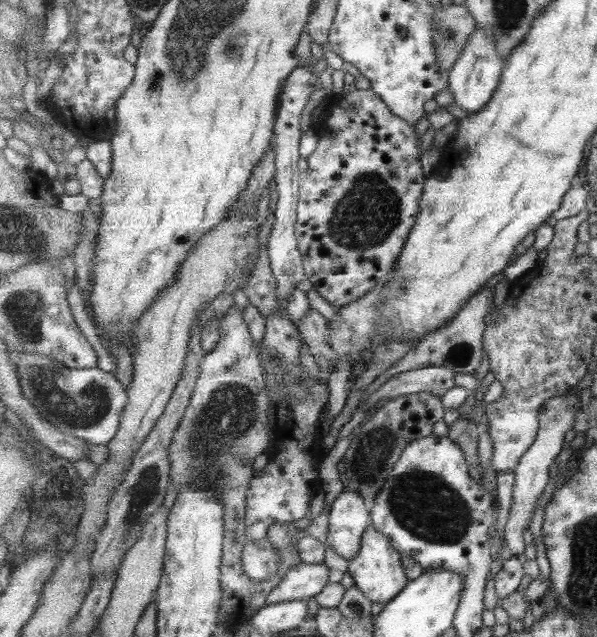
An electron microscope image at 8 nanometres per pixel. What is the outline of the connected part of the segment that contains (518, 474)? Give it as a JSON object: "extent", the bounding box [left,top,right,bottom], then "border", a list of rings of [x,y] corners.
{"extent":[505,394,581,558],"border":[[[567,394],[566,396],[557,396],[550,399],[540,413],[540,432],[538,437],[529,449],[528,453],[521,458],[520,464],[515,468],[515,484],[513,486],[513,504],[509,512],[507,524],[505,524],[505,539],[507,546],[511,549],[512,555],[521,558],[525,555],[527,541],[530,541],[529,534],[523,532],[523,527],[529,523],[529,519],[534,517],[533,509],[539,499],[539,495],[545,491],[551,475],[551,465],[559,454],[563,453],[565,445],[565,433],[573,429],[579,409],[581,399],[577,394]]]}

